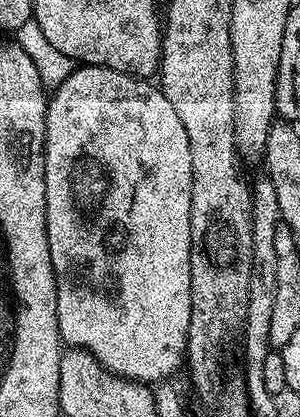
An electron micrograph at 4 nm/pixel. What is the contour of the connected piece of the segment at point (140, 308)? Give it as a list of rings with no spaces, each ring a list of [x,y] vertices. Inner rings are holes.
[[[80,64],[72,68],[69,79],[61,83],[50,94],[47,102],[47,138],[43,140],[43,154],[45,155],[45,207],[47,208],[47,238],[49,239],[49,259],[53,263],[55,272],[55,282],[57,283],[57,327],[59,328],[59,340],[64,346],[73,349],[84,349],[89,351],[99,362],[103,364],[104,369],[114,373],[116,377],[127,377],[130,381],[142,381],[144,383],[163,383],[180,368],[185,365],[187,355],[187,336],[189,335],[189,315],[191,314],[191,236],[189,235],[189,215],[191,214],[191,188],[193,187],[193,159],[189,155],[189,135],[185,135],[185,127],[181,123],[177,111],[165,99],[162,89],[158,84],[142,77],[131,77],[127,73],[122,73],[109,67],[100,65]],[[79,127],[89,127],[85,141],[85,147],[75,147],[71,141],[73,137],[67,135],[79,135]],[[55,135],[65,135],[59,137],[59,147],[55,155]],[[75,157],[89,159],[93,161],[109,161],[121,163],[121,173],[113,175],[115,177],[115,191],[113,195],[123,189],[123,203],[109,203],[109,207],[99,209],[99,213],[89,213],[89,217],[99,217],[97,221],[89,221],[87,225],[75,223],[75,211],[69,211],[69,201],[59,201],[61,197],[61,177],[65,175],[65,165],[77,165],[79,161]]]

